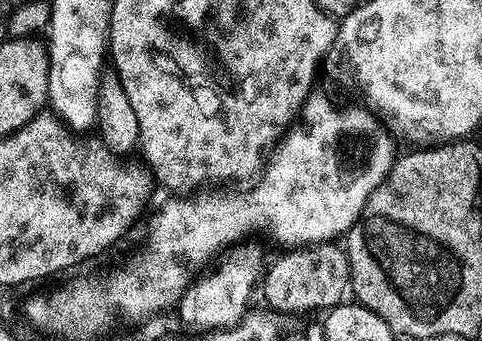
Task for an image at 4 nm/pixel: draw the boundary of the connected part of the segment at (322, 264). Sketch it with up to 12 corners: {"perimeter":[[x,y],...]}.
{"perimeter":[[343,245],[284,252],[262,274],[272,310],[339,306],[350,290]]}

